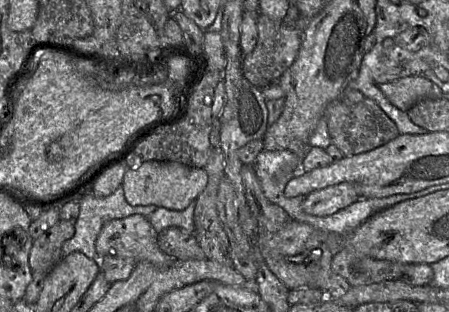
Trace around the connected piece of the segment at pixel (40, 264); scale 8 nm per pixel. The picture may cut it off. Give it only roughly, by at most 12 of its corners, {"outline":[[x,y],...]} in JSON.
{"outline":[[59,220],[33,241],[32,271],[45,276],[64,257],[74,224]]}

